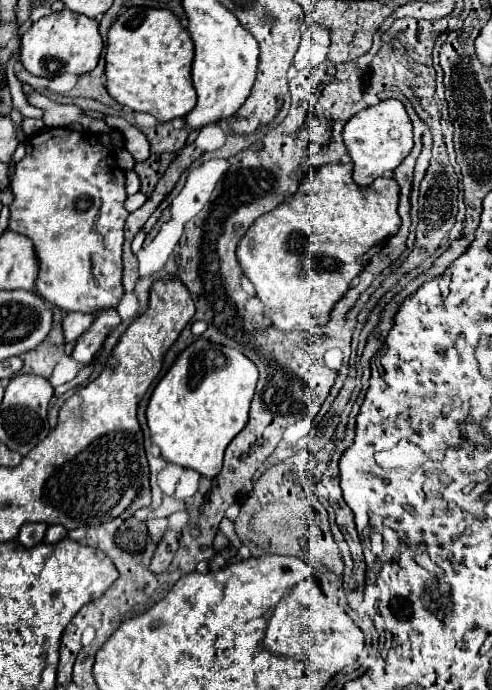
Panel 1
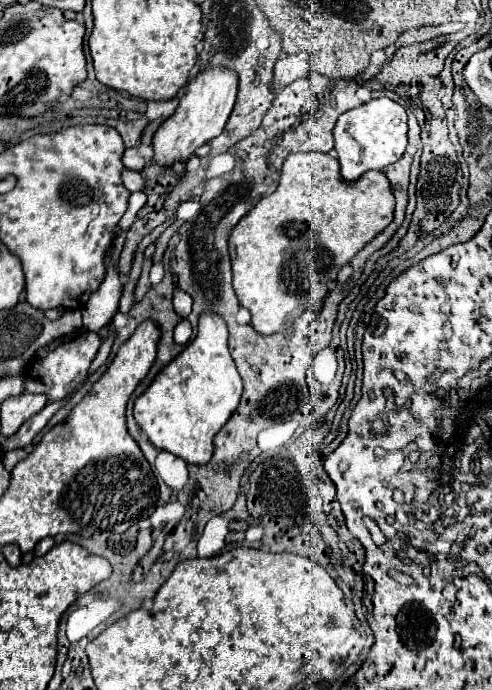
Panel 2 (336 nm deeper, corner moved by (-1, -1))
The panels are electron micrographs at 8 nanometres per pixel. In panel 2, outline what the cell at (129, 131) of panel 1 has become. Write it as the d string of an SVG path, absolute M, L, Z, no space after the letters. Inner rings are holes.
M138 148L126 150L122 156L124 156L124 158L122 158L122 160L124 160L122 164L124 164L124 168L128 168L128 170L136 170L136 172L140 172L140 170L144 168L144 164L146 164L144 158L138 154Z

